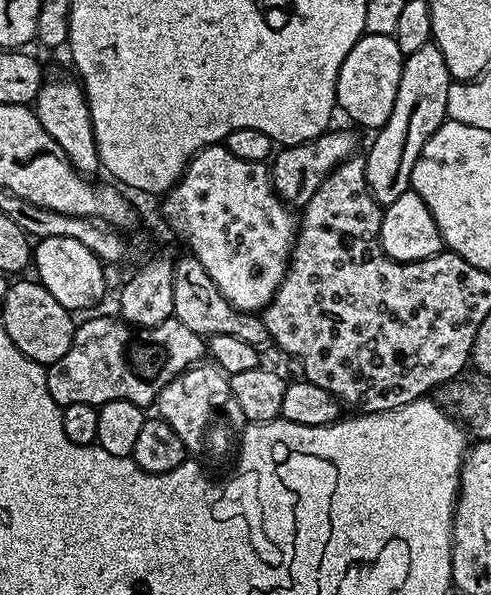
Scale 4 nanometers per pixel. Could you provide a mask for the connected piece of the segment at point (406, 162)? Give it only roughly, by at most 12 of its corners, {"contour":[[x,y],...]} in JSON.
{"contour":[[435,42],[407,55],[390,120],[364,158],[382,208],[448,118],[454,79]]}

